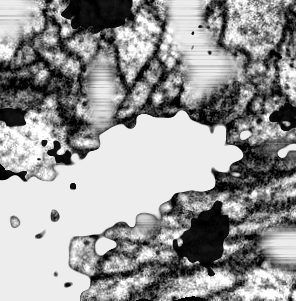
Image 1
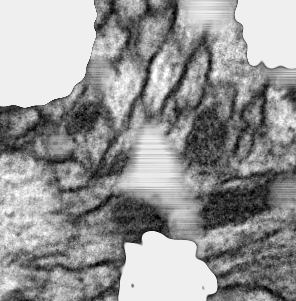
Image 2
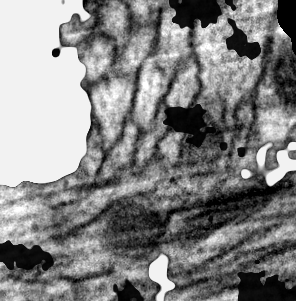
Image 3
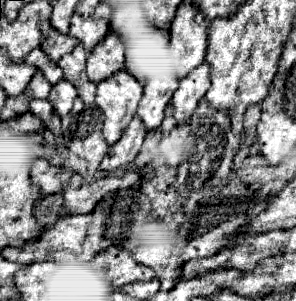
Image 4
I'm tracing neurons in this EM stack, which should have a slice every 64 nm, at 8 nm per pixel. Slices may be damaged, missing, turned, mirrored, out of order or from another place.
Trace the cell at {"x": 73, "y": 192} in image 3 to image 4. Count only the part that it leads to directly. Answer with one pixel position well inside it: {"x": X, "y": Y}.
{"x": 53, "y": 179}

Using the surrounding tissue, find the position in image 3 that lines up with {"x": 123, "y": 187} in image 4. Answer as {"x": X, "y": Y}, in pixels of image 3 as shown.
{"x": 122, "y": 195}

